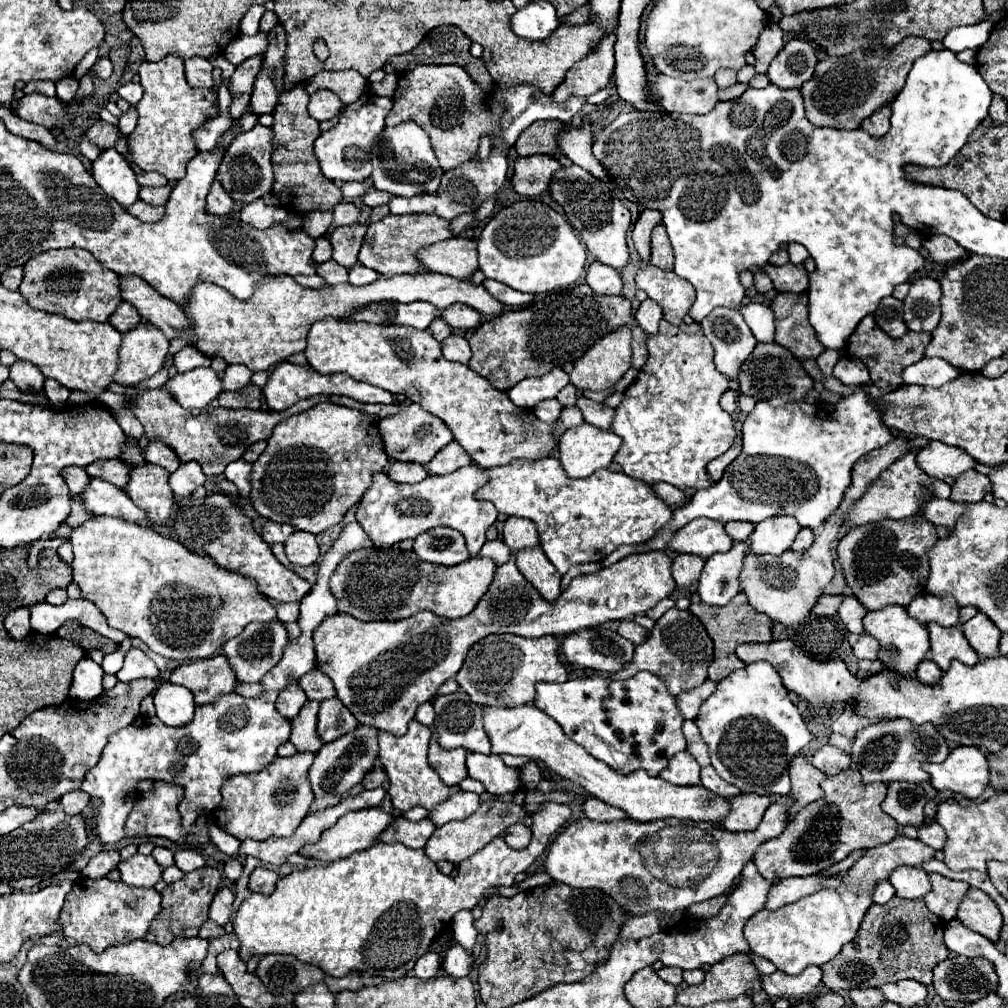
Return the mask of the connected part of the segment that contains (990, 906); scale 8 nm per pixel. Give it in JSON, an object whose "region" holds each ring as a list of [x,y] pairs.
{"region":[[[968,889],[968,893],[962,897],[956,919],[966,925],[968,929],[988,937],[990,941],[1000,939],[1000,927],[1002,927],[1002,915],[996,907],[996,903],[978,889]]]}

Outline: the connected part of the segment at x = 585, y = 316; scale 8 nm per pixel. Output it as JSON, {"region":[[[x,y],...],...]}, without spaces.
{"region":[[[588,285],[546,295],[524,309],[504,311],[502,315],[484,321],[470,337],[472,359],[470,367],[490,381],[498,391],[512,389],[526,377],[542,377],[554,367],[564,367],[580,359],[604,335],[628,327],[632,331],[632,367],[640,369],[648,359],[646,333],[634,321],[630,299],[618,295],[596,295]]]}

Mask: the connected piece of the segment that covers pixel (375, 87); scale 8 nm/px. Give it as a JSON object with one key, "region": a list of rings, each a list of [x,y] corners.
{"region":[[[386,75],[385,78],[378,83],[371,84],[371,90],[380,97],[393,97],[398,83],[398,76]]]}

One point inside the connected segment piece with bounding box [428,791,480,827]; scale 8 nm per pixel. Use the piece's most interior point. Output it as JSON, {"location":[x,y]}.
{"location":[460,806]}

